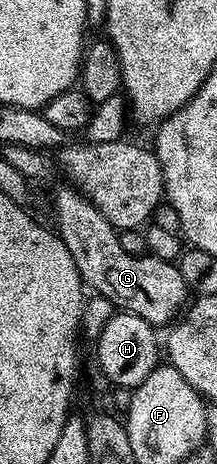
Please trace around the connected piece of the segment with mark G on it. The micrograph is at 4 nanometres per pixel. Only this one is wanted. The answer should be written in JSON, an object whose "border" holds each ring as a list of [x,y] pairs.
{"border":[[[62,184],[54,194],[54,218],[58,221],[56,233],[64,240],[64,248],[72,252],[72,260],[76,260],[76,268],[85,287],[91,287],[116,305],[114,307],[117,309],[140,316],[155,328],[175,321],[190,296],[189,288],[175,263],[154,258],[149,252],[128,256],[128,252],[120,248],[119,231],[114,229],[104,212],[96,209],[69,184]]]}

